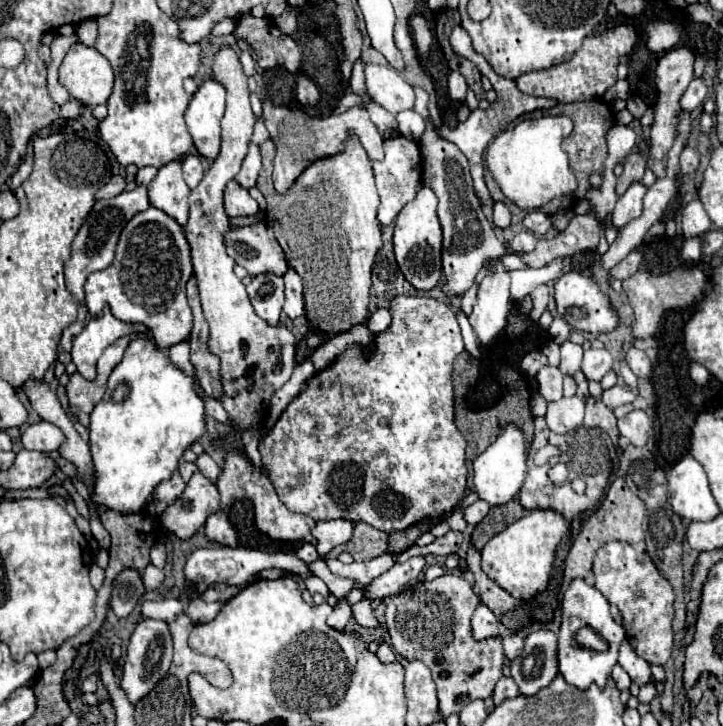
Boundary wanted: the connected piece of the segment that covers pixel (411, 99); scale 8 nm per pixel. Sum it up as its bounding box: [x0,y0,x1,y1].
[365,64,415,114]

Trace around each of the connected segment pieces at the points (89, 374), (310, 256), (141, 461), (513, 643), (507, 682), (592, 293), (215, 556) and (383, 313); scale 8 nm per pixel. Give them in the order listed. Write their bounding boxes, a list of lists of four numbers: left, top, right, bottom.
[[71,308,147,380],[257,140,381,336],[89,338,205,514],[503,634,523,660],[493,676,519,704],[555,270,619,334],[185,546,311,592],[367,308,391,334]]

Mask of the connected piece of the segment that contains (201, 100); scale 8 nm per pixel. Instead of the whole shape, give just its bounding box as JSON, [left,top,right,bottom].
[185,80,225,158]

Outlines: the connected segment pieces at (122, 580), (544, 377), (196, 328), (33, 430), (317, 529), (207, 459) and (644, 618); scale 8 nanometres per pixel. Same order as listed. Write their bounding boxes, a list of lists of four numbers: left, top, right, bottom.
[[111,570,143,618],[537,366,563,402],[187,276,221,400],[21,422,65,452],[311,520,351,560],[197,454,221,482],[593,540,673,666]]

